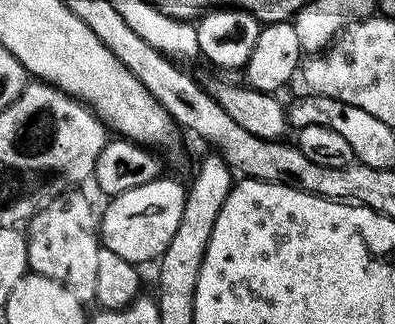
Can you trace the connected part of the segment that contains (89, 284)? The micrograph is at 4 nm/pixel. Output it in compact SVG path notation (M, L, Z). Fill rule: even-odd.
M71 189L65 195L58 195L48 205L44 205L41 209L28 220L24 227L24 234L26 236L26 265L33 274L43 275L49 279L55 279L57 283L63 285L71 291L75 297L84 305L90 305L95 302L95 295L97 293L97 273L99 272L99 248L100 248L100 219L96 214L96 207L89 203L84 196L81 195L81 190Z

